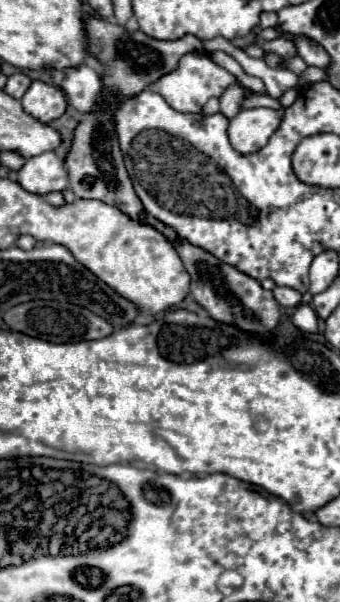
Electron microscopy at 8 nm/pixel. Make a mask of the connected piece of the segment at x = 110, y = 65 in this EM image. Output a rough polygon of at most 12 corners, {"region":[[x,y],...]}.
{"region":[[87,18],[107,98],[135,96],[203,52],[195,36],[155,40]]}

